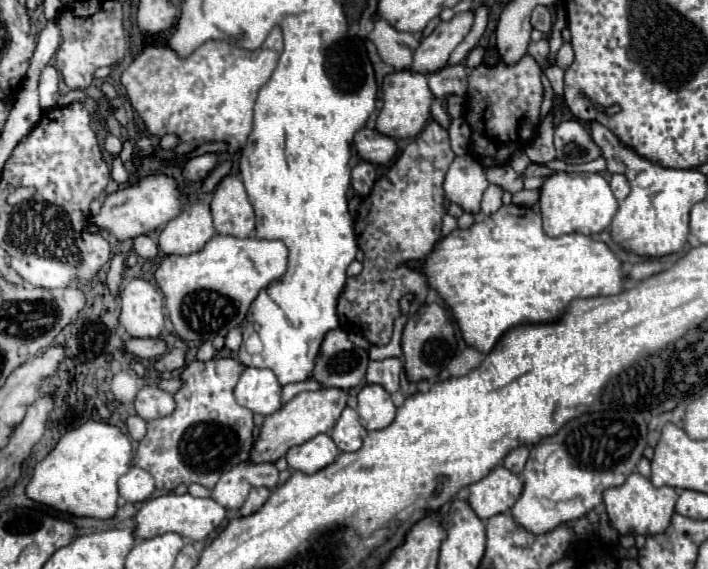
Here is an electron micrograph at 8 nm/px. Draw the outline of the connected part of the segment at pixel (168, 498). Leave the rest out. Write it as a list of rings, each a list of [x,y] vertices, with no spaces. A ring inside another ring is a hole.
[[[164,494],[158,498],[150,498],[142,502],[142,508],[134,516],[134,536],[136,538],[154,538],[158,534],[176,532],[184,540],[206,540],[208,534],[212,534],[224,520],[226,508],[214,502],[212,498],[194,498],[190,494],[178,496],[178,494]]]

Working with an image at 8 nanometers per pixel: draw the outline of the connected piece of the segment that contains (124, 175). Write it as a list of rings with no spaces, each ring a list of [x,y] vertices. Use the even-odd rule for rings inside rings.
[[[118,156],[112,158],[112,178],[118,184],[124,184],[128,180],[128,172],[126,172],[126,168],[124,168],[124,164],[122,164],[122,160]]]

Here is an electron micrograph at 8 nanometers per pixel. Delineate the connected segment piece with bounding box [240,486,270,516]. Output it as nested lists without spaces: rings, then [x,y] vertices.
[[[252,488],[250,490],[250,494],[248,494],[248,498],[246,498],[246,502],[244,502],[244,506],[240,508],[240,514],[242,516],[250,516],[250,514],[254,514],[256,510],[260,510],[262,508],[262,504],[266,502],[266,498],[270,496],[270,490],[268,488]]]

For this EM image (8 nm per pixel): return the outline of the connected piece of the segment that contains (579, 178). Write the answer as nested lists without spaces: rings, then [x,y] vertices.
[[[558,172],[544,180],[540,188],[540,212],[544,230],[550,236],[562,234],[598,234],[606,230],[618,212],[618,200],[614,198],[610,184],[600,174],[590,172]]]

